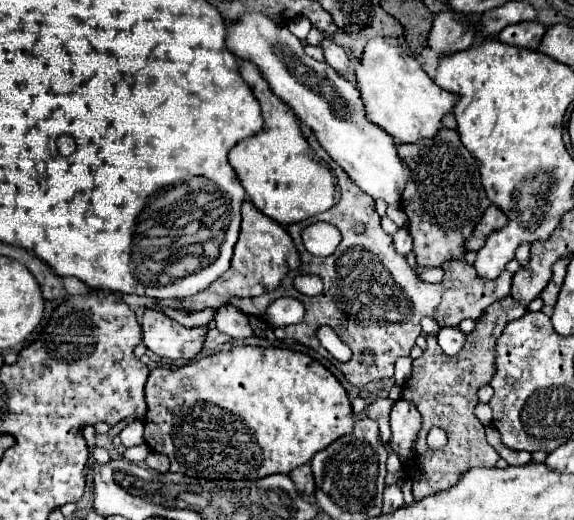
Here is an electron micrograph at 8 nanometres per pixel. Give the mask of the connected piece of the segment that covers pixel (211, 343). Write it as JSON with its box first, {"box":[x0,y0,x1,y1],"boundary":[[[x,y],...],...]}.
{"box":[205,328,233,350],"boundary":[[[213,328],[213,330],[209,330],[209,334],[207,334],[207,340],[205,340],[205,348],[213,350],[213,348],[217,348],[217,344],[225,344],[225,342],[231,342],[231,340],[233,340],[231,336],[227,336],[227,334],[219,332],[217,328]]]}

